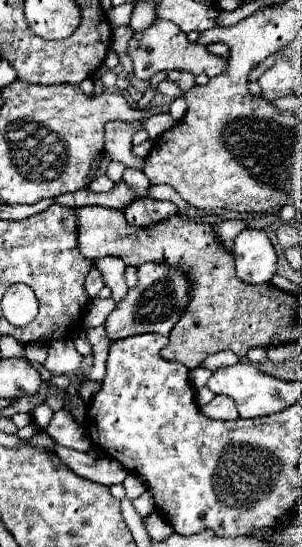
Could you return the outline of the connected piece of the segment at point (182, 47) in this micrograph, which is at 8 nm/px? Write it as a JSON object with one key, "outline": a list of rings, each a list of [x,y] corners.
{"outline":[[[155,18],[147,30],[133,34],[133,38],[129,40],[129,56],[135,64],[135,70],[139,70],[139,74],[135,76],[141,80],[149,80],[153,74],[161,70],[183,70],[193,76],[207,74],[209,78],[213,78],[213,76],[219,76],[223,68],[227,68],[227,60],[223,60],[221,56],[209,54],[207,48],[197,42],[189,42],[185,32],[177,30],[177,26],[171,24],[169,20],[159,20],[159,18]]]}

